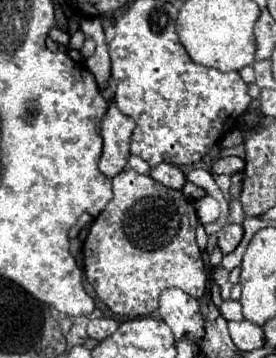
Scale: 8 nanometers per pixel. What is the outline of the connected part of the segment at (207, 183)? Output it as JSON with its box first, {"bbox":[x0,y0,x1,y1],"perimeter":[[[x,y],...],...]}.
{"bbox":[188,168,222,200],"perimeter":[[[194,168],[194,170],[190,170],[188,180],[190,180],[192,184],[196,184],[196,186],[204,188],[210,196],[214,196],[214,198],[218,198],[218,200],[222,198],[222,194],[220,194],[220,190],[218,190],[218,186],[216,186],[216,182],[214,182],[214,178],[212,178],[212,174],[210,174],[208,170]]]}

